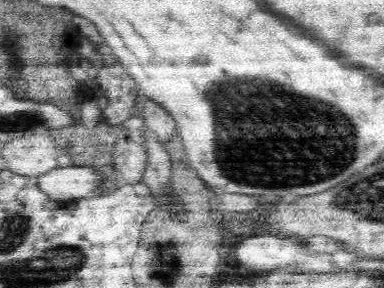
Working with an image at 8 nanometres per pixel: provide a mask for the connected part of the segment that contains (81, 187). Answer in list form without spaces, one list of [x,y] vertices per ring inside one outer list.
[[[78,165],[55,168],[37,178],[41,191],[58,202],[91,198],[102,182],[102,175],[98,171]]]

